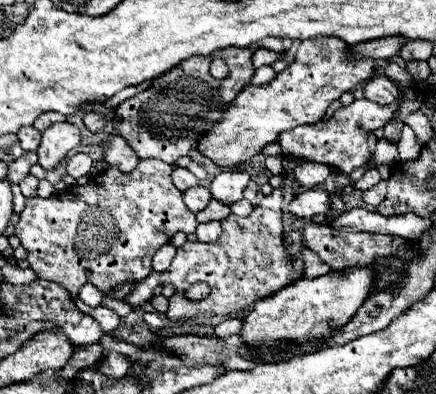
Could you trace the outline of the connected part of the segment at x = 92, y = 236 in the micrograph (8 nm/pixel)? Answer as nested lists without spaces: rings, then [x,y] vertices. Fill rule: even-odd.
[[[140,159],[132,173],[120,173],[108,167],[94,175],[84,187],[74,185],[48,199],[26,199],[26,207],[16,223],[16,235],[28,249],[26,261],[38,279],[56,281],[64,285],[70,295],[78,295],[80,287],[90,279],[102,293],[124,281],[142,281],[152,273],[152,255],[170,241],[178,231],[194,233],[199,222],[196,215],[184,205],[182,193],[172,183],[172,167],[160,159]]]

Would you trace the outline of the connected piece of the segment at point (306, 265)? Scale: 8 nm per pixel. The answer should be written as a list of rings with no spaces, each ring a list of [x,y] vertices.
[[[306,247],[300,251],[300,259],[302,259],[302,275],[306,279],[314,279],[314,277],[326,275],[330,271],[330,267],[316,253],[312,253]]]

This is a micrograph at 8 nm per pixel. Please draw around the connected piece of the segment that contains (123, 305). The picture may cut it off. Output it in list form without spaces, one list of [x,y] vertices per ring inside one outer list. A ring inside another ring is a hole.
[[[107,296],[104,297],[101,305],[114,310],[121,318],[125,317],[133,310],[133,307],[127,302],[109,298]]]

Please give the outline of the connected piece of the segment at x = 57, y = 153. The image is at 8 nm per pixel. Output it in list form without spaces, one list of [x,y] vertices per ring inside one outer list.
[[[62,121],[50,125],[42,133],[42,143],[38,147],[38,163],[44,169],[54,169],[70,149],[80,143],[80,129],[74,123]]]

